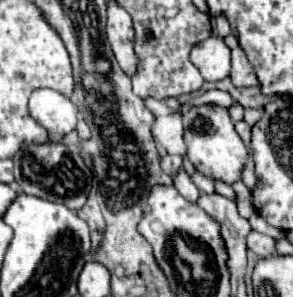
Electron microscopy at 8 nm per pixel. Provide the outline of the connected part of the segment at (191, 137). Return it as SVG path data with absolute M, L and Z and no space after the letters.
M204 105L204 107L188 107L182 113L184 121L184 141L186 141L186 155L192 165L210 179L220 179L224 183L234 183L240 179L242 167L250 161L250 153L238 133L234 131L232 119L228 109L218 105Z

